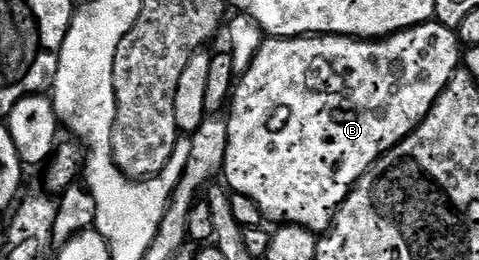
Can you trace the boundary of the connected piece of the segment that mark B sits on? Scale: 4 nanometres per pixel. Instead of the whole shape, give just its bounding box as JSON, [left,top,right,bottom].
[222,20,462,235]

